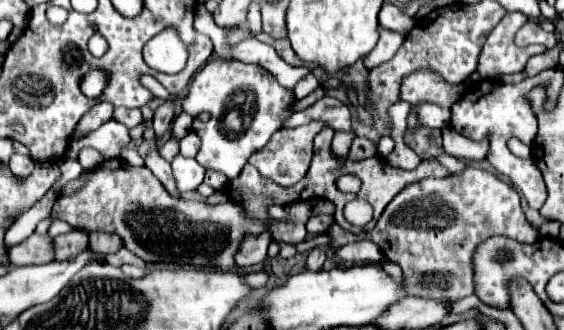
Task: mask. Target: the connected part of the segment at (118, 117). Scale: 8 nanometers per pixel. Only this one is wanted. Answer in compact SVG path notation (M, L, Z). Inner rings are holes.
M116 108L114 110L114 120L124 124L126 128L134 128L142 122L142 114L138 108Z

